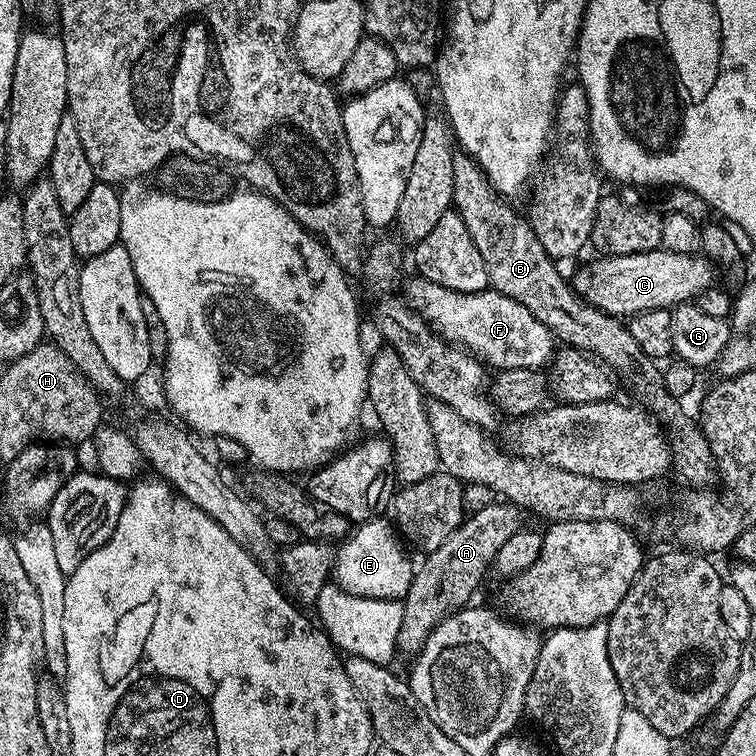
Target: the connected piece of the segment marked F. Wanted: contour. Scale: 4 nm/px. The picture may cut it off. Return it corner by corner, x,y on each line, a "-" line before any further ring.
419,274
413,277
406,293
406,301
412,311
417,312
436,335
450,344
462,346
465,352
471,352
489,369
540,370
545,367
544,363
547,365
553,359
557,341
551,330
538,322
522,302
514,302
514,298
506,298
506,294
495,290
459,292
438,286
438,282
430,282

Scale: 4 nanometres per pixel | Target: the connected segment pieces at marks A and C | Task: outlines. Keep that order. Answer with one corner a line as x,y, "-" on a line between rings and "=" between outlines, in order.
496,500
480,507
473,515
445,538
438,549
427,553
424,564
415,571
411,586
402,600
404,605
402,628
397,649
409,656
420,651
437,624
456,611
469,605
472,596
483,582
492,562
499,557
499,550
515,539
522,524
523,511
506,500
=
655,248
642,254
626,254
625,256
606,256
596,258
593,264
588,264
574,279
574,288
577,293
593,308
599,308
610,316
617,318
631,318
639,312
649,312
659,308
669,310
677,304
687,304
695,301
702,290
713,287
712,280
718,275
717,269
711,260
703,254
674,254
665,248

